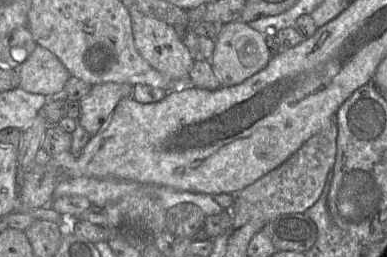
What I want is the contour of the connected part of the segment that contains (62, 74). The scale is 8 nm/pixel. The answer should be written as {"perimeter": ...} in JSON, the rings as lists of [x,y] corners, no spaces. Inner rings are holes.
{"perimeter":[[[37,45],[19,67],[19,76],[23,90],[55,98],[63,95],[69,72],[52,52]]]}

